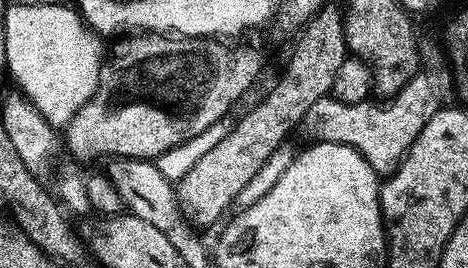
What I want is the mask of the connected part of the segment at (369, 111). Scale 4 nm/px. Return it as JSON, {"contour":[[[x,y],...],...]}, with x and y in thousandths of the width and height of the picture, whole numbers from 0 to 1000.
{"contour":[[[893,276],[850,354],[812,381],[821,388],[795,384],[784,369],[763,388],[733,388],[707,354],[690,358],[654,410],[645,493],[677,537],[729,537],[765,560],[806,657],[827,664],[855,623],[910,455],[934,418],[932,343],[906,276]]]}

